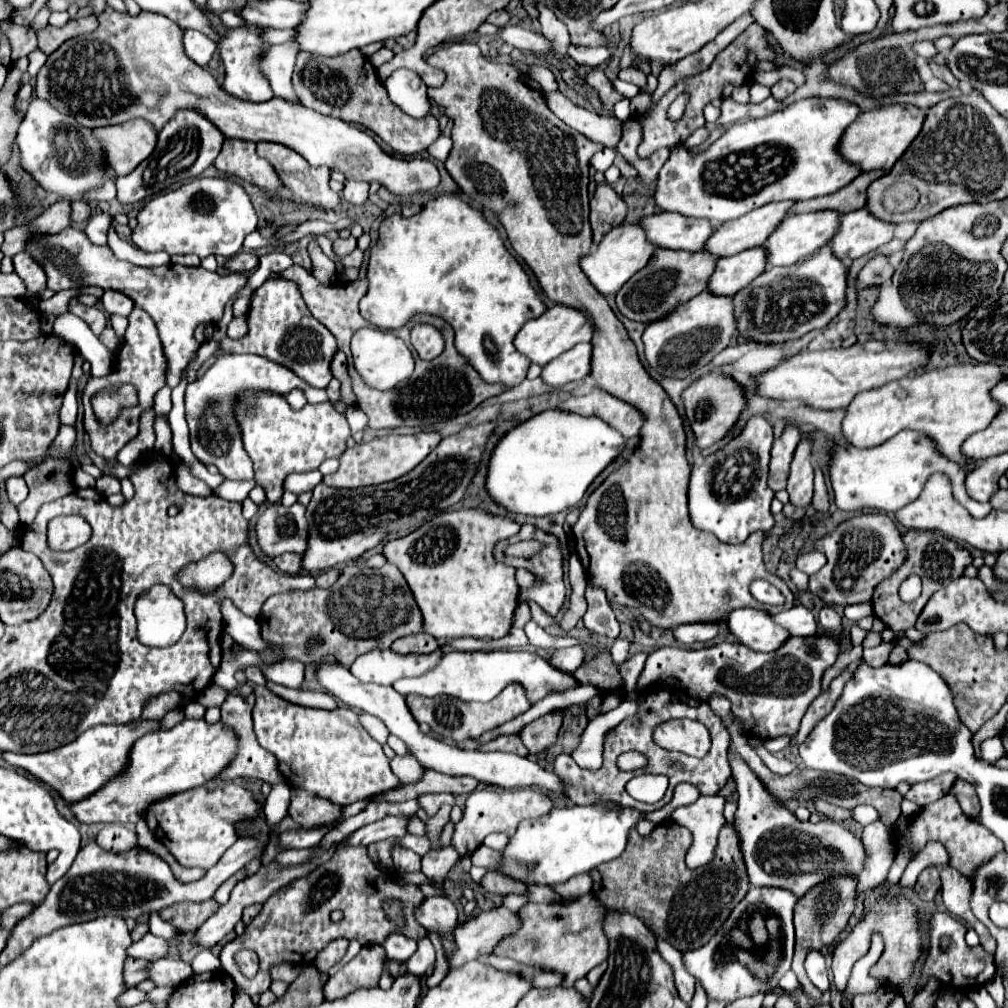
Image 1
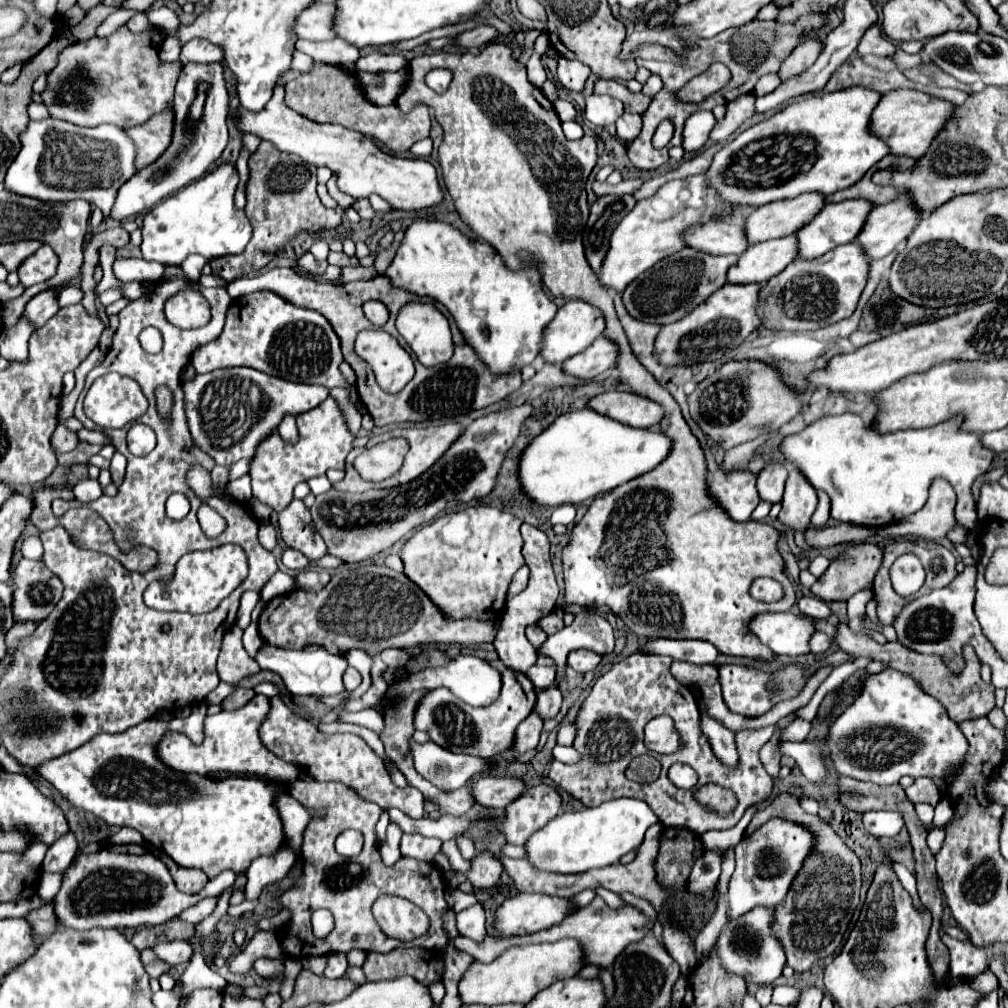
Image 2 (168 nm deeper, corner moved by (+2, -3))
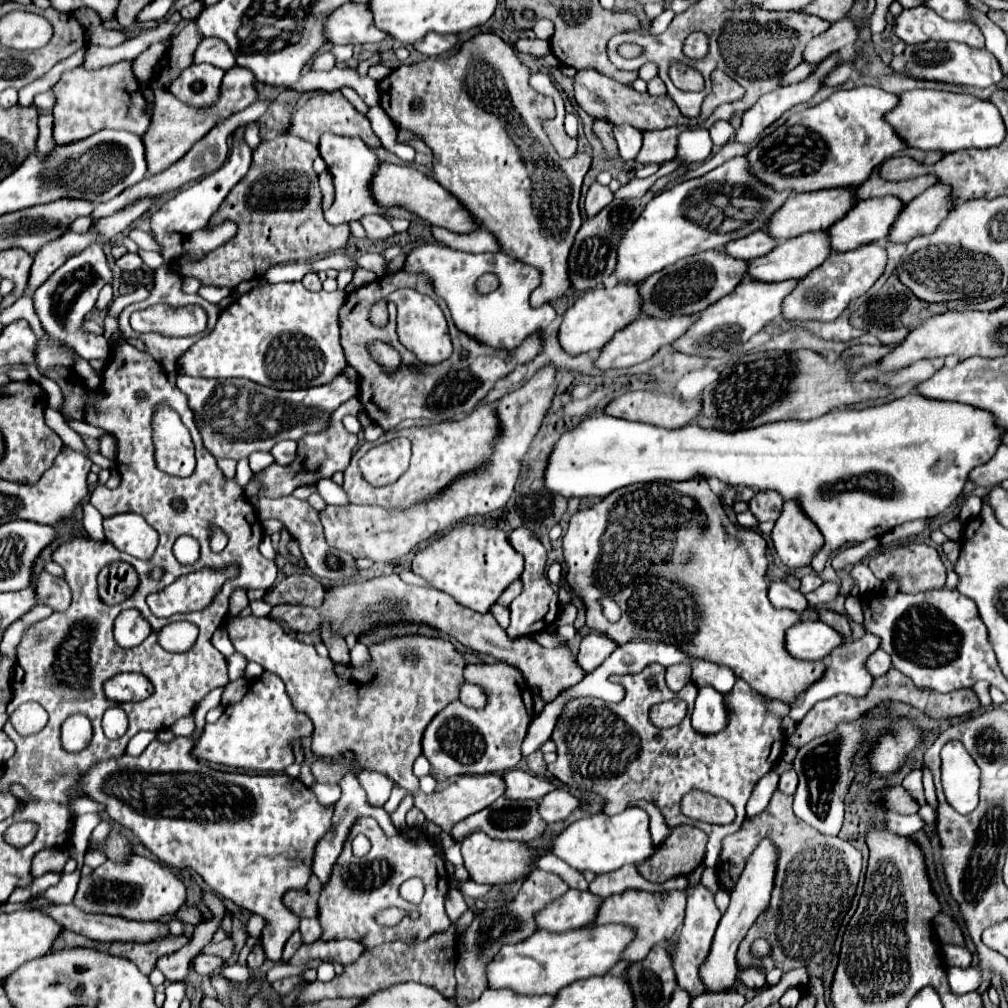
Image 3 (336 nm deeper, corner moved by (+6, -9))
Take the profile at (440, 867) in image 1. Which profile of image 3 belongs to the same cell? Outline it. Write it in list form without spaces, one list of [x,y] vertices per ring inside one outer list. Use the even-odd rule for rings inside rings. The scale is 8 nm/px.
[[[467,880],[467,882],[461,882],[459,890],[463,896],[481,898],[481,896],[489,894],[491,888],[493,888],[493,886],[489,886],[489,884],[477,884],[477,882],[473,882],[473,880]]]

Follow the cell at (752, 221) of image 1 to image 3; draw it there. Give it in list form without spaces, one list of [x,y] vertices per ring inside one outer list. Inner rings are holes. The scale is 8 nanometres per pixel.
[[[847,186],[847,188],[827,188],[827,190],[797,194],[793,198],[789,198],[773,214],[773,218],[767,224],[767,230],[773,232],[773,236],[777,236],[777,240],[789,240],[789,238],[795,238],[799,234],[815,232],[815,230],[827,230],[827,228],[831,228],[831,224],[841,220],[841,216],[845,216],[845,212],[849,212],[853,208],[853,204],[857,202],[855,190],[857,188]]]

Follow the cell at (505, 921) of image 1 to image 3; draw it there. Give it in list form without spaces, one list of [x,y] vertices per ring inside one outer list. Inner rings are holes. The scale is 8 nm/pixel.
[[[567,890],[561,898],[557,898],[553,904],[537,914],[537,926],[551,932],[565,932],[589,926],[593,924],[601,904],[601,896],[581,890]]]

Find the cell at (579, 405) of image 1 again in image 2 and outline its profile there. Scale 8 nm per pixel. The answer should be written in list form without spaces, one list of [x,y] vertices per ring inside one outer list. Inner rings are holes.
[[[609,390],[589,400],[589,408],[611,420],[617,420],[631,428],[655,428],[663,418],[663,410],[657,402],[641,398],[627,390]]]

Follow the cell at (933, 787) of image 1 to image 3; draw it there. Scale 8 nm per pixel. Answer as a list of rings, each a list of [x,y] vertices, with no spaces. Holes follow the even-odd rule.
[[[911,770],[901,784],[905,790],[913,794],[913,798],[923,806],[925,804],[925,794],[923,794],[923,784],[921,784],[921,770]]]

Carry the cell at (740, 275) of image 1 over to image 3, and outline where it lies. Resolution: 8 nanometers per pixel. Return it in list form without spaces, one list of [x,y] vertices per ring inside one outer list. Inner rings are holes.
[[[809,232],[801,234],[797,238],[781,242],[773,252],[767,256],[761,256],[757,260],[749,260],[749,278],[753,280],[789,280],[789,278],[805,278],[811,270],[819,268],[827,256],[831,254],[829,244],[829,232]]]

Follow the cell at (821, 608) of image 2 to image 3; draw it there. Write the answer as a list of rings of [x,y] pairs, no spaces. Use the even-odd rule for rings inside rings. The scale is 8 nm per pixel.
[[[775,580],[775,582],[769,584],[769,600],[775,608],[789,608],[789,610],[795,610],[795,612],[807,610],[805,596],[799,590],[791,588],[783,580]]]

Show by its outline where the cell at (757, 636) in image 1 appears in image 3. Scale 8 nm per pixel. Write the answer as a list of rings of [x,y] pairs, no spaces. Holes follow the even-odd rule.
[[[803,620],[795,624],[789,628],[785,640],[789,654],[799,660],[823,660],[845,642],[837,630],[821,620]]]

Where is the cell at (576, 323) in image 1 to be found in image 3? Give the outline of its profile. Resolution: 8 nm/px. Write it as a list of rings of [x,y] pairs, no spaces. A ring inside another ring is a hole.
[[[619,282],[613,288],[595,288],[585,292],[563,316],[559,328],[559,342],[569,354],[597,352],[601,350],[615,332],[623,330],[627,324],[643,314],[643,300],[639,294],[639,282]]]

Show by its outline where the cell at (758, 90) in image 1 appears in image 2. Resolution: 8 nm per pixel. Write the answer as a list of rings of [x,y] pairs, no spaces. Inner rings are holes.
[[[767,74],[767,76],[763,76],[757,84],[755,84],[755,88],[753,88],[753,96],[765,96],[765,94],[769,94],[771,90],[775,90],[779,86],[779,78],[777,78],[777,74]]]

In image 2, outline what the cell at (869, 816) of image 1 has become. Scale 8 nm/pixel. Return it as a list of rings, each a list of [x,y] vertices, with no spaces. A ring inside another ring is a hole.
[[[865,812],[863,826],[875,838],[883,838],[883,836],[889,838],[903,828],[903,818],[901,814],[895,812]]]

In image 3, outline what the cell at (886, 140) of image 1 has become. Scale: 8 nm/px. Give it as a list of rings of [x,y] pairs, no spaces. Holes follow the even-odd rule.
[[[911,90],[901,94],[901,106],[887,114],[887,120],[897,128],[897,134],[913,148],[957,152],[963,148],[991,148],[1005,138],[1005,124],[999,110],[971,94],[953,94],[939,90]]]

